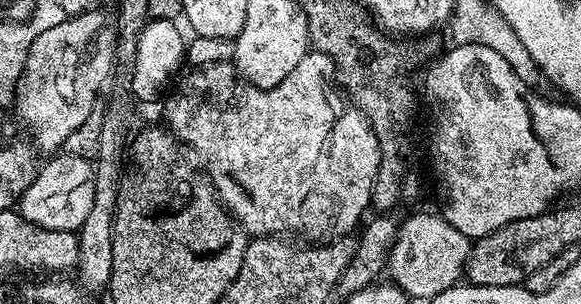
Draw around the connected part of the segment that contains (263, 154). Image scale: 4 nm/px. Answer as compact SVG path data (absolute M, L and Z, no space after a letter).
M310 51L279 83L270 89L260 89L249 82L241 80L237 76L237 70L228 61L220 61L214 65L202 65L192 70L190 77L182 76L181 90L174 97L166 96L165 120L164 124L171 127L172 132L186 146L194 145L201 152L201 157L205 160L204 172L212 181L216 189L220 202L225 206L230 217L245 230L246 234L253 237L276 237L278 235L293 235L289 233L302 233L304 240L309 243L329 243L334 239L344 238L349 232L362 224L361 216L365 213L365 208L370 208L373 199L373 188L377 182L377 172L381 162L381 152L379 151L379 139L375 139L375 131L366 121L365 116L359 112L357 106L347 100L346 94L335 84L335 70L333 61L327 55Z

